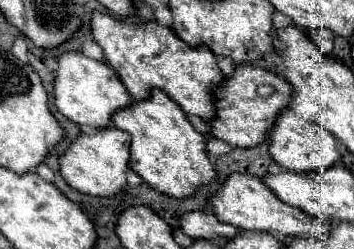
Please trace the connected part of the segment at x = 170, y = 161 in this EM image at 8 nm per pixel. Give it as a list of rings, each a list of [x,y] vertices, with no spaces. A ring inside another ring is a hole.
[[[154,89],[148,99],[120,109],[112,125],[130,133],[130,169],[136,171],[152,189],[176,197],[194,197],[202,185],[216,179],[214,163],[206,153],[206,139],[188,121],[186,113],[166,93]]]

